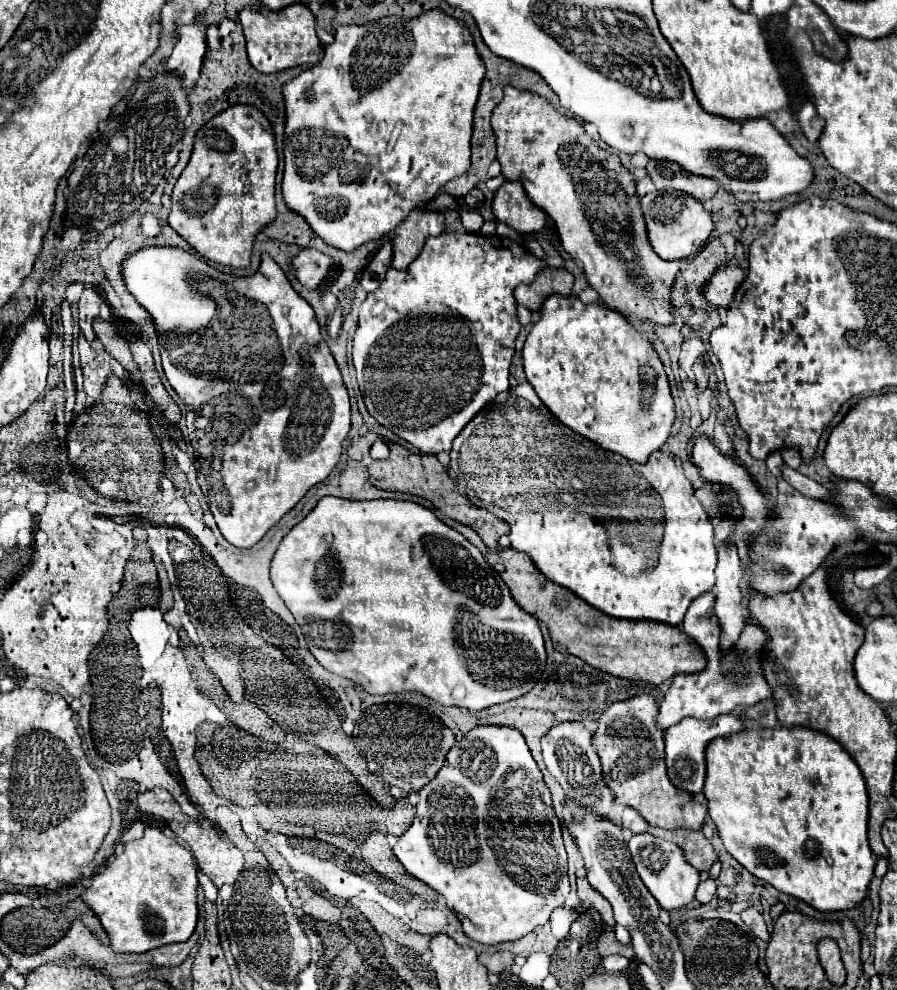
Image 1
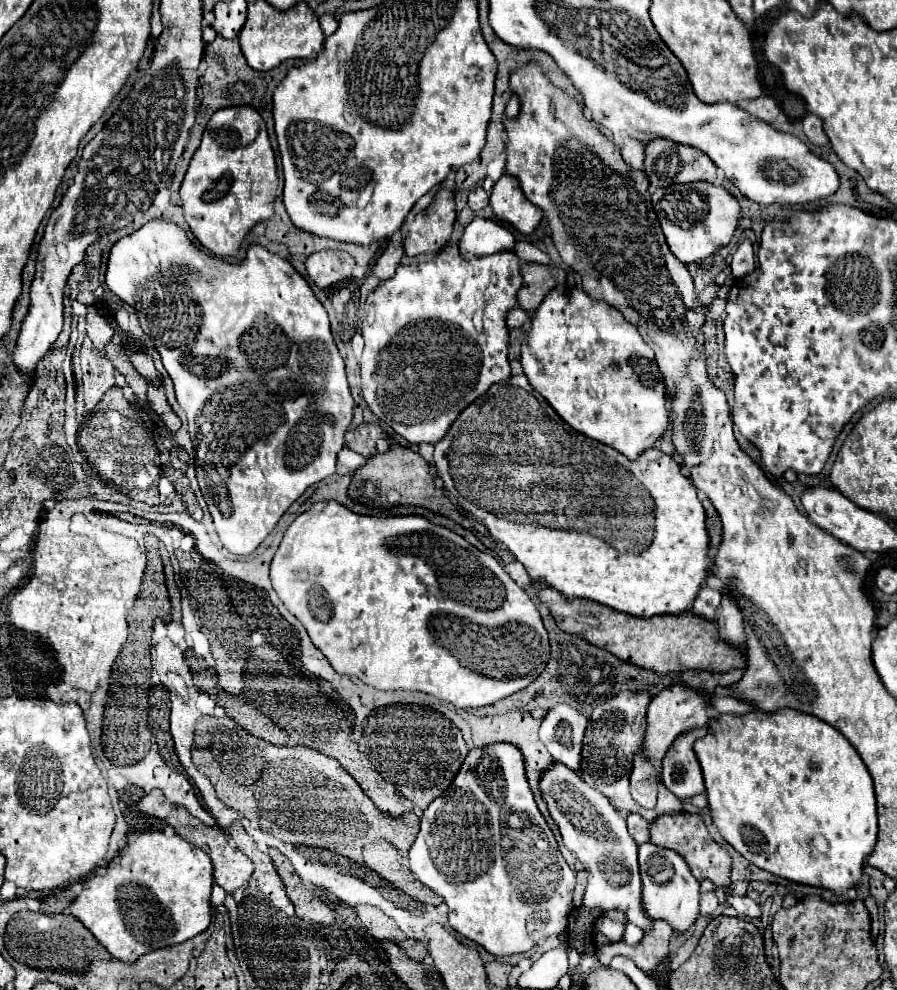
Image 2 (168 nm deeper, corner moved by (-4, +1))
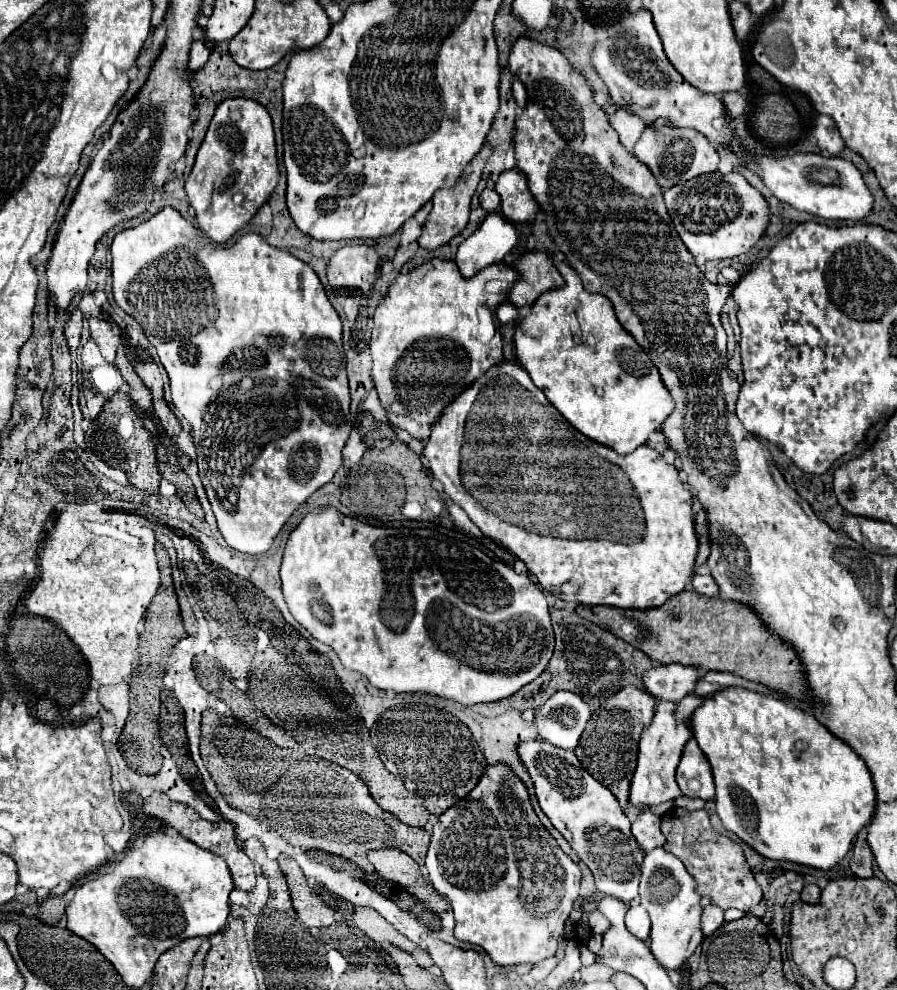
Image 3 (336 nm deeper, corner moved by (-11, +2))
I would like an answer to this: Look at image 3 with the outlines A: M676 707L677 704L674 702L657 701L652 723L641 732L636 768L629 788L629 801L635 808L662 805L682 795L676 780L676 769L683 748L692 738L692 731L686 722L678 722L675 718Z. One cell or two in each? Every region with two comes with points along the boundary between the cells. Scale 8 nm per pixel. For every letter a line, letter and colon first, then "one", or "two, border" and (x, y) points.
A: one

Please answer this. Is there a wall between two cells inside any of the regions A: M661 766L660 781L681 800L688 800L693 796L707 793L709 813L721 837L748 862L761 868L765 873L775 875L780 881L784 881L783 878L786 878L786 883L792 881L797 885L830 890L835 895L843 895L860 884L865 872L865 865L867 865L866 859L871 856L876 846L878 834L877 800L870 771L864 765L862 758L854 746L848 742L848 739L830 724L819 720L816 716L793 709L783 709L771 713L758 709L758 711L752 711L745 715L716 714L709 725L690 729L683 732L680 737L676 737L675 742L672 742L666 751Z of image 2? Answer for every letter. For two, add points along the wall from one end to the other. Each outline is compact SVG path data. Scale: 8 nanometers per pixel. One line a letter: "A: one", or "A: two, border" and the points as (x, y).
A: two, border (709, 725), (706, 733), (693, 745), (693, 751), (701, 768), (706, 792)

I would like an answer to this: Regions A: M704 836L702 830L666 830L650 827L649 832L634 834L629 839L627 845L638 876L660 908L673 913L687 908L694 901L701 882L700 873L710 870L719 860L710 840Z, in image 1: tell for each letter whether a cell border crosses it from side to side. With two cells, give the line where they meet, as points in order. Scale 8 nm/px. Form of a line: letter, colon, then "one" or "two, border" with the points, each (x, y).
A: two, border (649, 832), (657, 837), (673, 842), (682, 852), (683, 858), (700, 872)

